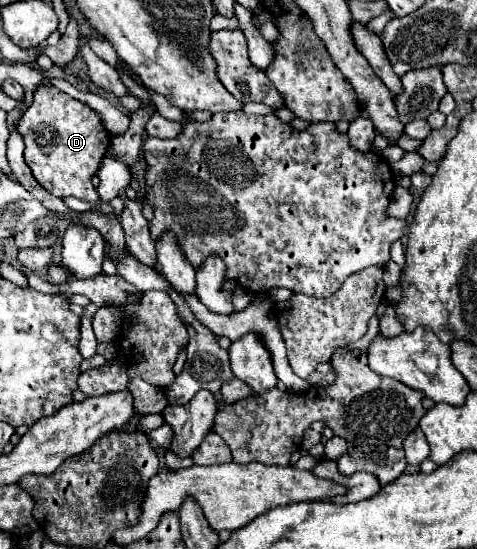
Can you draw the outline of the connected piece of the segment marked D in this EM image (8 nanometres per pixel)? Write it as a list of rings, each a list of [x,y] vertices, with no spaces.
[[[38,86],[32,106],[16,124],[22,134],[26,150],[24,160],[34,178],[54,196],[74,196],[84,202],[98,202],[100,196],[92,186],[92,176],[110,148],[110,132],[104,128],[100,116],[76,98],[60,92],[56,86]]]

